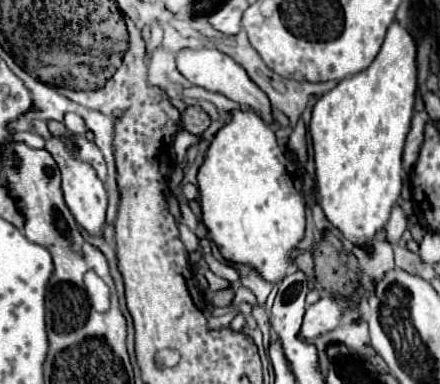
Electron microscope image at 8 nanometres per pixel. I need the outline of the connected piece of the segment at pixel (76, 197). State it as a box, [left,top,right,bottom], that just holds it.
[46,138,108,234]

